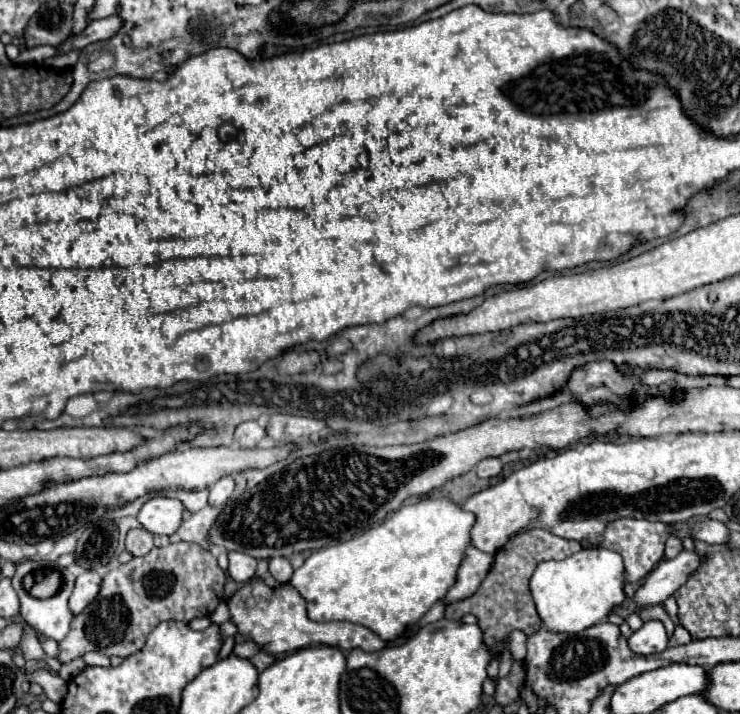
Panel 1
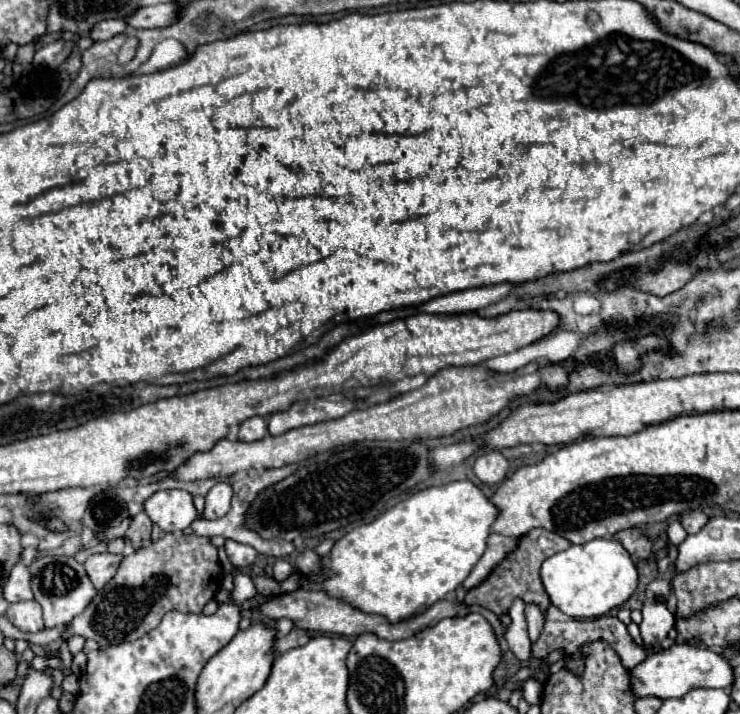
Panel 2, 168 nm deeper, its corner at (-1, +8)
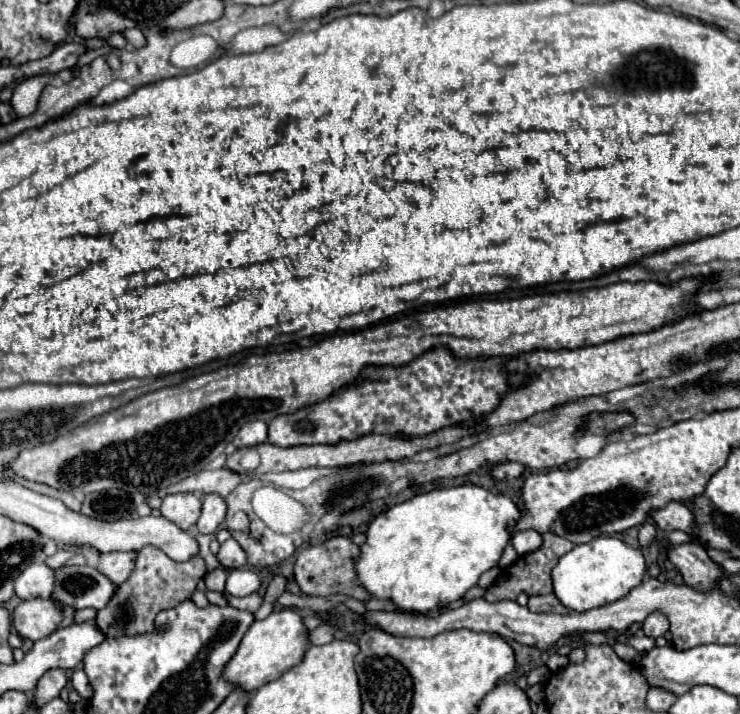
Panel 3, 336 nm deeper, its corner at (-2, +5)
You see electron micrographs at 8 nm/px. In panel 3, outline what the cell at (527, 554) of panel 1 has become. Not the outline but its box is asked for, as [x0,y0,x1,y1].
[483,532,573,602]

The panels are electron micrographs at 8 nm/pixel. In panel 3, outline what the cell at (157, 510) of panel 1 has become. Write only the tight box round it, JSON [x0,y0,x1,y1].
[161,494,201,530]

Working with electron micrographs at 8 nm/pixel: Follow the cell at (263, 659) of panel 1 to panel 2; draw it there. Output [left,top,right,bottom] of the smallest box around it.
[276,629,312,653]

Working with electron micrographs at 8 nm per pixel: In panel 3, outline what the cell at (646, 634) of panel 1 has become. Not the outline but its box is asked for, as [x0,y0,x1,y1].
[643,612,669,638]

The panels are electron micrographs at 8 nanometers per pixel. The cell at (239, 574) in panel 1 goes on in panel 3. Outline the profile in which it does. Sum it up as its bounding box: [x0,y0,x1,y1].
[217,538,247,568]

